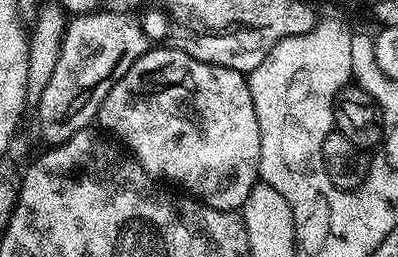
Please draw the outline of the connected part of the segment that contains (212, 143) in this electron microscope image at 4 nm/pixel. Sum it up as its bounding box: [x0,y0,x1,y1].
[97,48,260,211]

